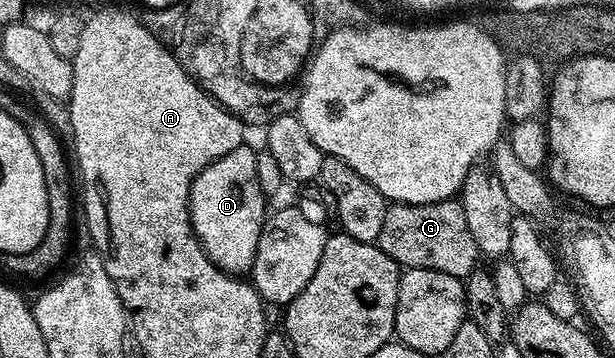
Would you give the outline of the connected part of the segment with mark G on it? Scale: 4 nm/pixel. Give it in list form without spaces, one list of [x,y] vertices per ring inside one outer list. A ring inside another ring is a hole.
[[[458,198],[437,201],[429,205],[391,203],[385,213],[385,225],[381,225],[377,245],[400,268],[433,269],[466,280],[480,262],[479,246],[469,233],[469,221],[465,221],[465,209]]]

